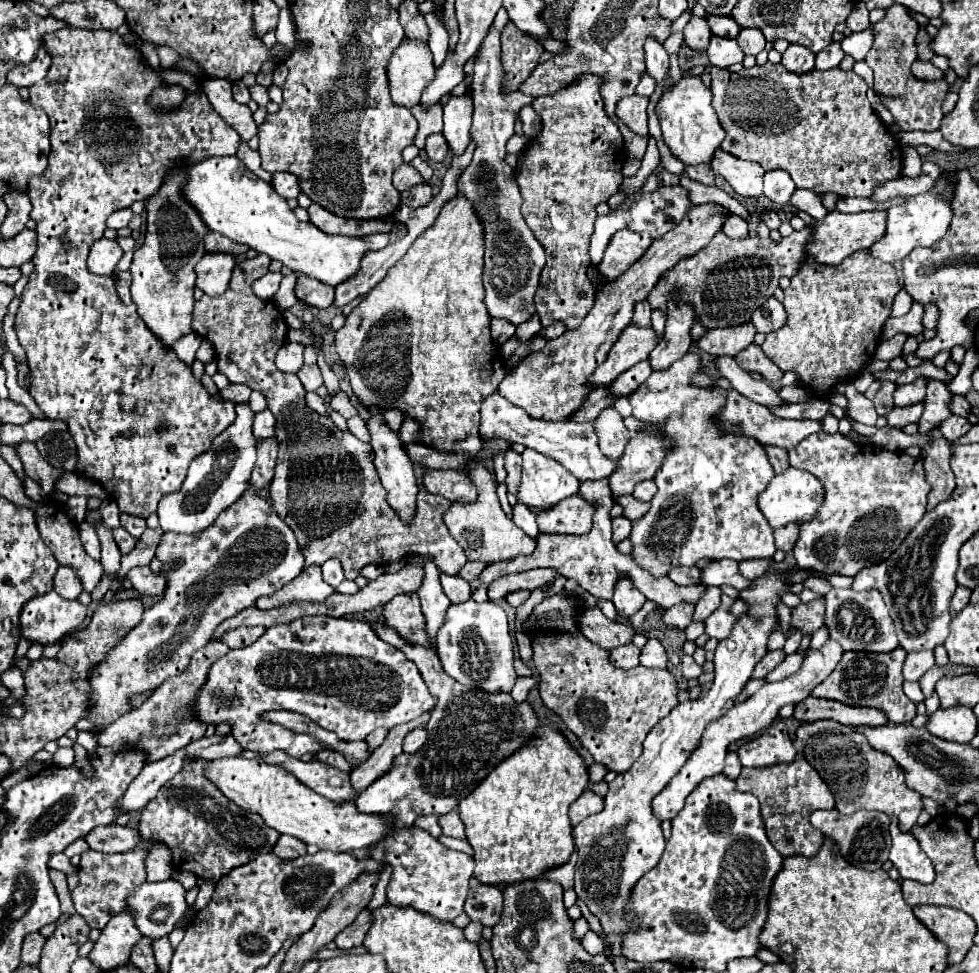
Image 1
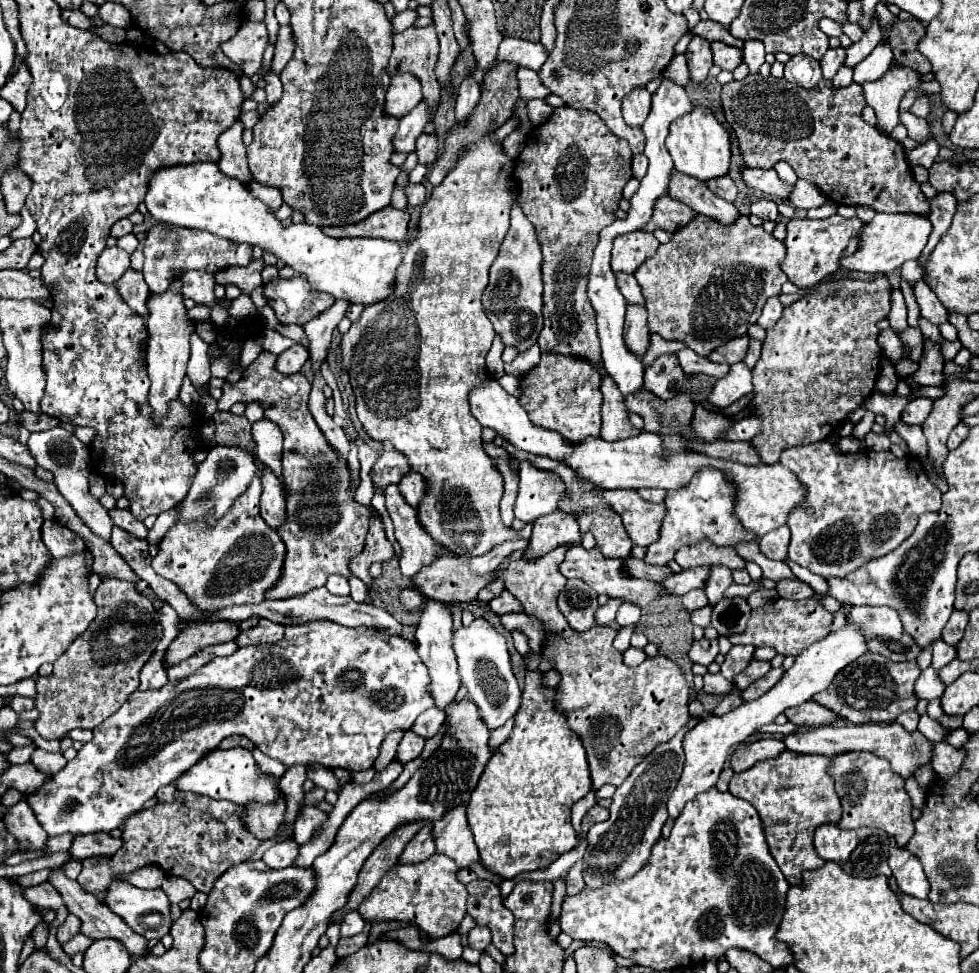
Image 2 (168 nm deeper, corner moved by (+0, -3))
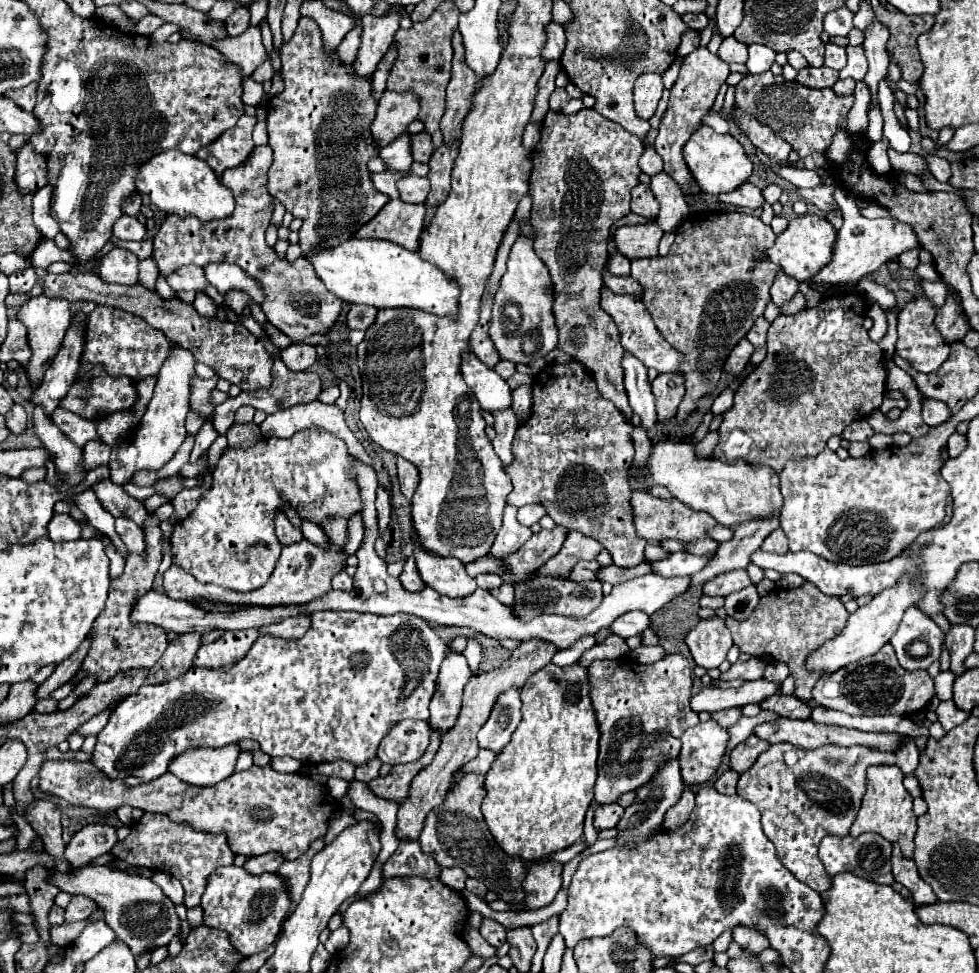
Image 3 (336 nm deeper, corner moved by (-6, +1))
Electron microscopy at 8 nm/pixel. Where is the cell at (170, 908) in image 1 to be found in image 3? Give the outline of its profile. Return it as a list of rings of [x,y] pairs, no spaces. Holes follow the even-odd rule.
[[[81,867],[71,875],[55,873],[51,881],[61,891],[71,895],[85,895],[97,901],[97,905],[105,911],[105,923],[115,931],[117,939],[129,945],[135,957],[143,951],[153,951],[161,945],[167,945],[179,933],[179,917],[175,913],[175,905],[161,891],[161,887],[147,877],[131,877],[107,867]]]

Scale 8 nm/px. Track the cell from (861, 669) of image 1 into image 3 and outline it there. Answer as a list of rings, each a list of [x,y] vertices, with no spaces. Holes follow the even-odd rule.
[[[887,643],[879,653],[845,665],[829,677],[821,677],[813,687],[813,701],[821,707],[837,709],[847,715],[903,715],[909,717],[927,707],[935,695],[933,679],[925,669],[903,671],[893,647]]]

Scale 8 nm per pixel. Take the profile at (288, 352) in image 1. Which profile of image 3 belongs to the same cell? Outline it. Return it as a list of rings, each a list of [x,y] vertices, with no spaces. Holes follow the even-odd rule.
[[[291,343],[289,347],[285,347],[281,351],[281,359],[291,371],[305,371],[317,361],[317,353],[315,353],[313,345]]]

